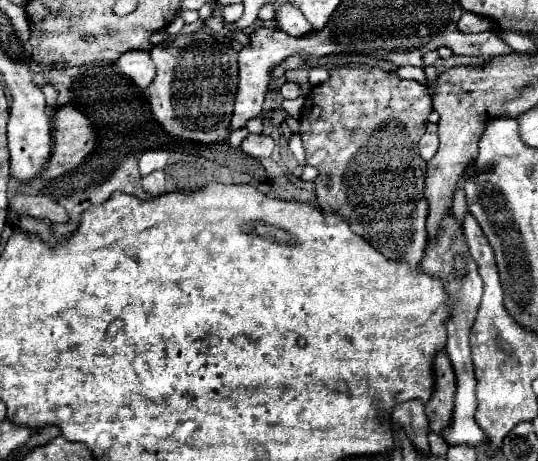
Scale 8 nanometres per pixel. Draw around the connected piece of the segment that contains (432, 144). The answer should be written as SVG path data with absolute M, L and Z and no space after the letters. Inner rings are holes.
M424 133L418 141L418 149L424 161L430 161L438 149L438 135L436 133Z

